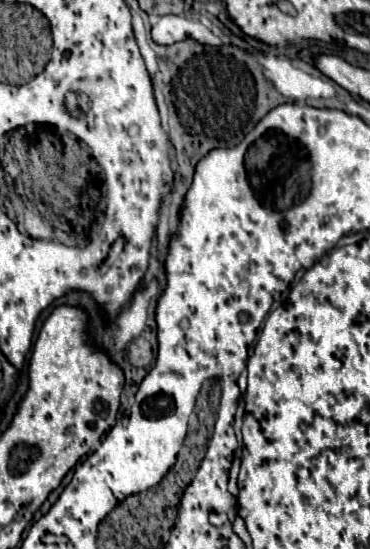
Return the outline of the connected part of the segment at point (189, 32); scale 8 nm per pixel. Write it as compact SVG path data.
M161 16L151 30L151 38L157 44L175 44L177 40L185 40L185 36L193 36L193 40L201 40L201 44L221 44L221 38L215 36L201 22L185 18L185 16Z

